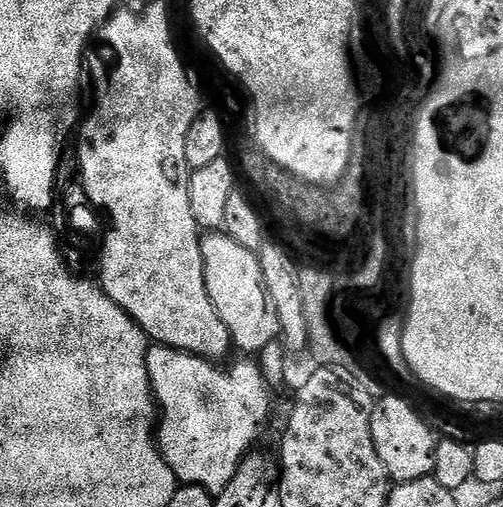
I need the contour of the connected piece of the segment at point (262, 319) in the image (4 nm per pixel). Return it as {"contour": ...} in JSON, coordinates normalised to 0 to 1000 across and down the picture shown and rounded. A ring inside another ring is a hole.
{"contour":[[[416,462],[400,475],[412,580],[455,653],[455,669],[487,694],[517,698],[535,677],[555,663],[549,613],[539,611],[539,594],[527,564],[527,531],[513,499],[499,489],[475,485],[445,462]]]}

